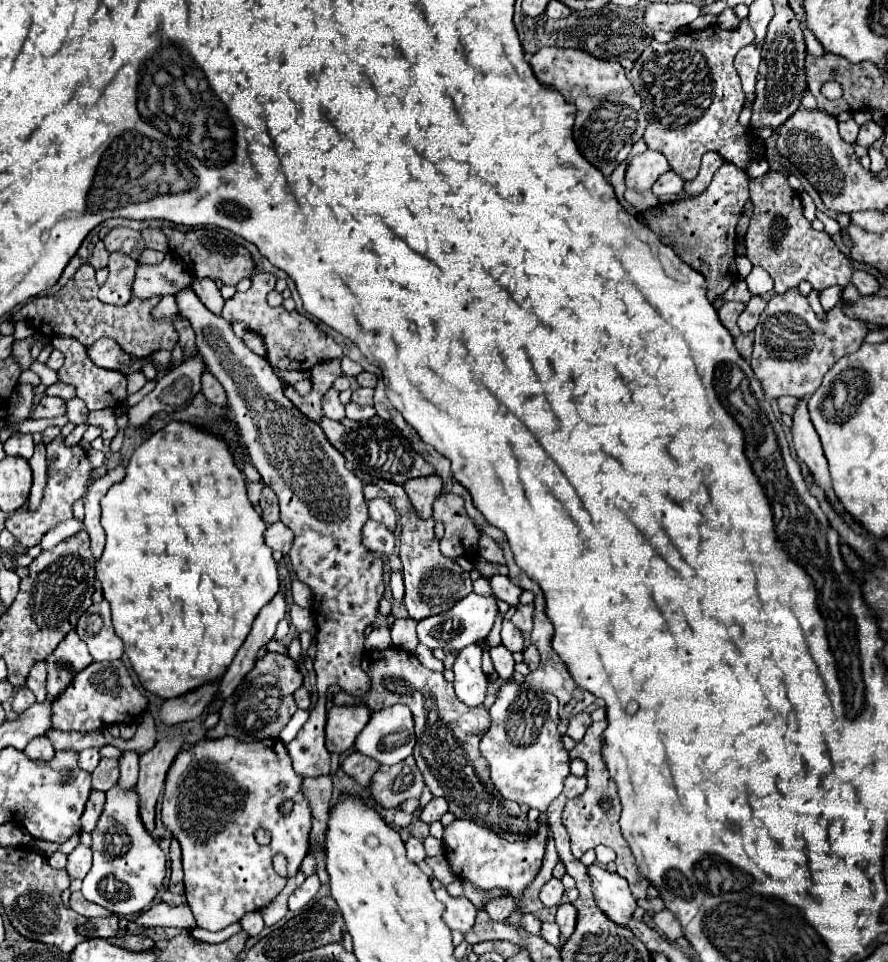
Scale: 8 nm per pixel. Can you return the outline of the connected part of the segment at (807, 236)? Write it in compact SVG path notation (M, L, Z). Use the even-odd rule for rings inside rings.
M769 171L763 177L751 179L749 189L755 211L745 235L747 257L753 265L763 267L771 275L777 293L785 293L787 289L797 287L801 281L809 281L817 291L823 291L831 285L845 287L851 283L855 273L851 259L839 251L827 233L811 227L811 221L807 221L803 215L799 193L789 187L789 181L783 173Z

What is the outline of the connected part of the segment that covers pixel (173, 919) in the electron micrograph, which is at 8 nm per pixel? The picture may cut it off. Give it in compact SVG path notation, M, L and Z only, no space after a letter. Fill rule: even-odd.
M163 901L149 907L147 911L139 913L133 921L139 925L147 925L147 927L177 927L177 929L185 929L185 931L195 929L195 919L193 919L189 905L173 907Z

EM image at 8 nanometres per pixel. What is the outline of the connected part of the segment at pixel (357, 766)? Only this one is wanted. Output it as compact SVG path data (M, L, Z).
M353 751L345 761L343 761L343 771L353 777L357 783L361 783L363 787L369 787L371 785L371 777L377 773L377 769L381 767L375 759L359 753L359 751Z

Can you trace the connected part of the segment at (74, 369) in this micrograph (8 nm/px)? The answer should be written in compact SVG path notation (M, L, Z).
M53 337L53 347L59 349L65 355L63 367L57 371L59 381L71 383L77 389L77 397L85 401L87 409L105 409L105 407L119 407L125 403L127 395L127 379L121 371L113 369L99 369L91 357L87 355L87 349L73 337Z

